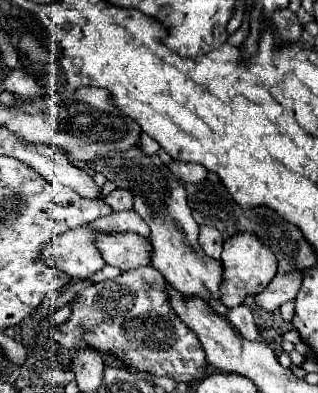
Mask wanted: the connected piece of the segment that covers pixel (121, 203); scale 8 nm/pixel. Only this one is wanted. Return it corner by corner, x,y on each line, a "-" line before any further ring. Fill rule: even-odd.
122,187
114,189
112,193
108,193
104,201
106,201
114,211
130,211
130,209
132,209
132,193
130,193
128,189
122,189

